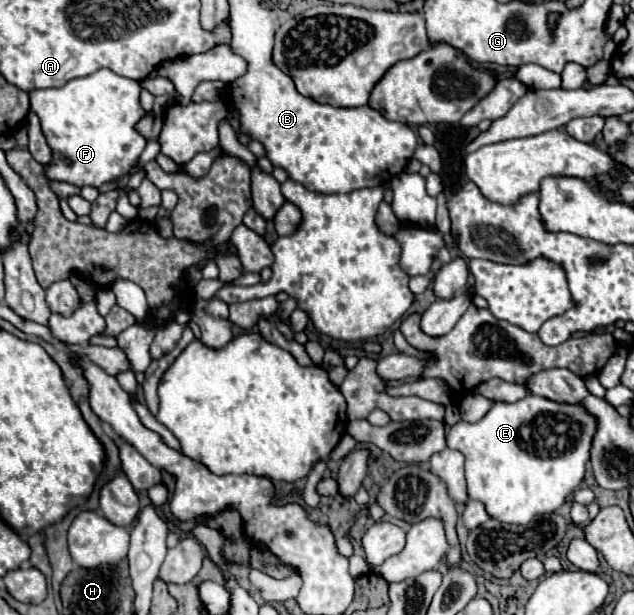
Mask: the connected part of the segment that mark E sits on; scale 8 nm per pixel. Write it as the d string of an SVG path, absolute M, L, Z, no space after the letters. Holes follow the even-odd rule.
M526 394L514 404L496 402L480 422L456 422L446 434L446 444L466 456L472 500L480 500L486 512L500 522L528 524L534 516L556 512L566 496L582 484L594 434L596 418L584 406ZM554 434L560 436L560 450L546 450L544 444Z

